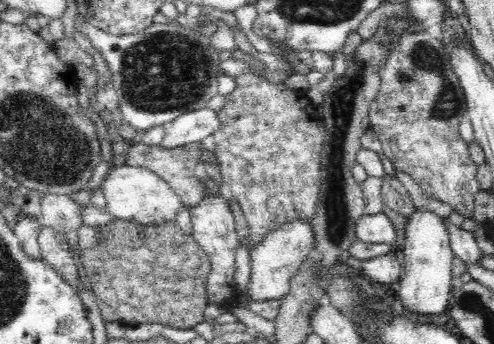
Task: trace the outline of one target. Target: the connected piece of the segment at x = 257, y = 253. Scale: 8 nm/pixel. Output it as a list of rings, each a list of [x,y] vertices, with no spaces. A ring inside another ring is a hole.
[[[292,218],[277,230],[270,231],[258,246],[250,249],[250,282],[248,282],[248,300],[270,301],[282,299],[290,290],[295,268],[302,264],[301,255],[307,256],[317,243],[317,230],[309,218]]]

